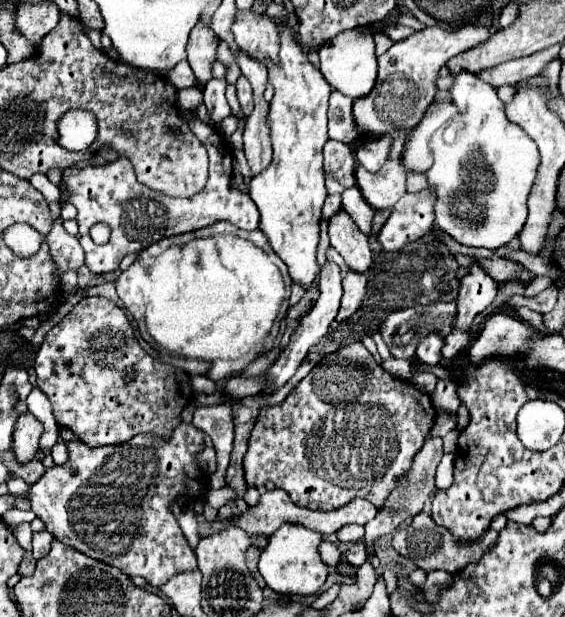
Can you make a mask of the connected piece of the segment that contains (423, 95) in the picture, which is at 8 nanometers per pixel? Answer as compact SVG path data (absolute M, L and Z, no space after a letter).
M466 24L452 30L444 30L440 26L428 26L422 32L416 32L406 40L392 44L392 48L386 54L378 56L380 74L376 86L368 96L354 102L354 118L358 128L372 136L384 136L404 128L408 120L414 120L416 126L426 106L432 102L436 94L434 80L440 76L440 68L456 54L466 52L486 42L488 38L490 38L488 28L478 24Z

